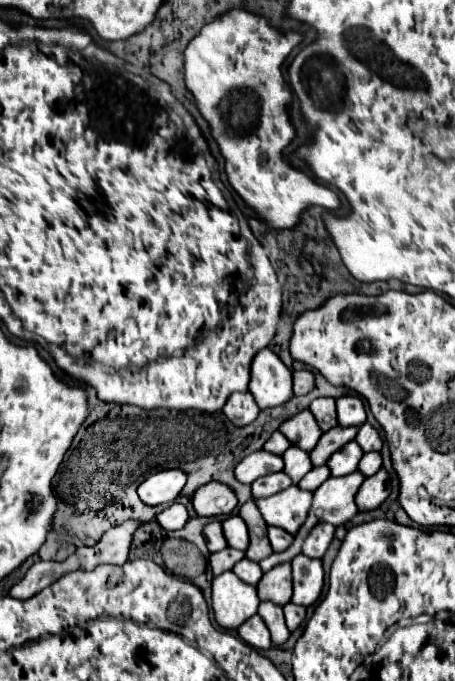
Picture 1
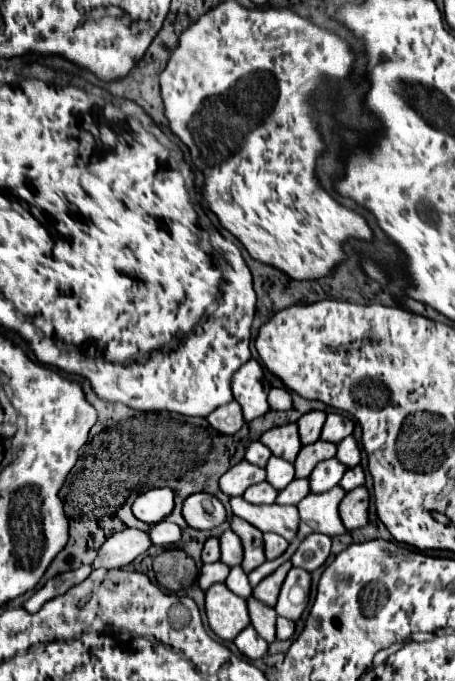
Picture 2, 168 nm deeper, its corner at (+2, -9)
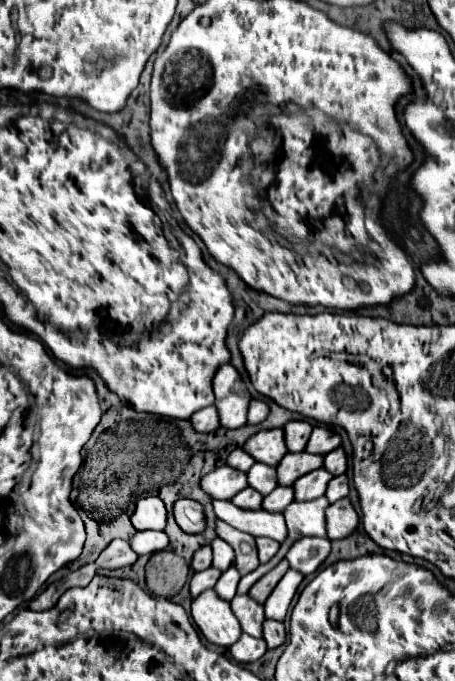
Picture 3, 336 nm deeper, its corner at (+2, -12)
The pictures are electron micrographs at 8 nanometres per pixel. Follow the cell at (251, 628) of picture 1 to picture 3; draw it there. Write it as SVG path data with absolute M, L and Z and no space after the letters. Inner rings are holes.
M242 634L238 638L238 642L234 646L230 646L230 654L236 662L240 664L250 664L250 662L256 662L258 658L264 656L266 652L266 642L264 640L258 640L258 638L252 638L252 636L246 636Z

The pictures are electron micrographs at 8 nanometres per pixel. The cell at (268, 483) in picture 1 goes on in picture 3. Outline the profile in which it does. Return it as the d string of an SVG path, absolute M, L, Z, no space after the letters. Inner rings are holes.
M244 488L242 492L238 492L232 502L240 508L246 508L246 510L258 510L262 508L262 500L264 496L260 492L252 492L252 488Z

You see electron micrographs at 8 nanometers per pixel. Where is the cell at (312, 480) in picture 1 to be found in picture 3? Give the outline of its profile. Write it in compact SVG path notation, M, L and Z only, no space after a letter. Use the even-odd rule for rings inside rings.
M278 486L274 492L270 492L264 502L262 508L268 512L284 512L284 508L294 502L294 488L292 486Z

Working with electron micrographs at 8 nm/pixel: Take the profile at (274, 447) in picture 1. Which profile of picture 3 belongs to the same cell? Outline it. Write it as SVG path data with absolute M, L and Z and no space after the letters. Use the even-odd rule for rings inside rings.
M236 448L234 452L230 452L230 456L228 456L228 460L226 460L228 466L238 468L238 470L244 470L244 472L248 472L248 470L254 466L254 462L256 462L256 460L254 460L248 452L244 452L242 448Z

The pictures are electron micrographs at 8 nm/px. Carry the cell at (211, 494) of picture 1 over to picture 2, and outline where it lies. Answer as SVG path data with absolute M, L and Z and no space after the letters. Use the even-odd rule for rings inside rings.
M196 493L184 499L182 515L192 529L212 529L224 523L226 509L214 495Z

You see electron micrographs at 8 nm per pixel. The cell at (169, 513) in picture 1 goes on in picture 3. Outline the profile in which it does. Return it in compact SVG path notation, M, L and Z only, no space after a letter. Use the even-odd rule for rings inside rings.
M144 530L136 532L136 536L130 540L132 550L136 554L154 554L160 550L166 550L170 544L170 538L166 532L156 532L156 530Z

